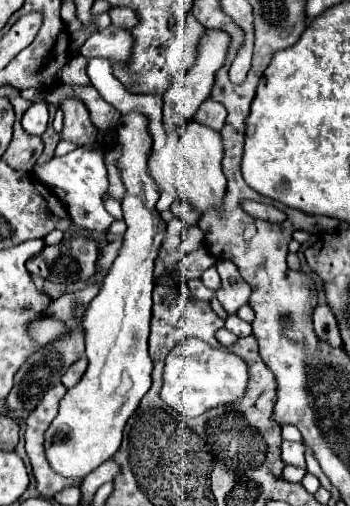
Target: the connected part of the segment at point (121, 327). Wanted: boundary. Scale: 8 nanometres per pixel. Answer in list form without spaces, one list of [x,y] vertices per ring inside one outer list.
[[[126,114],[120,118],[118,124],[118,136],[122,144],[122,160],[118,160],[118,166],[122,170],[122,180],[126,184],[126,196],[122,200],[124,210],[124,222],[128,226],[124,234],[124,244],[114,260],[108,276],[104,278],[104,286],[100,288],[98,296],[86,306],[86,314],[80,320],[80,328],[86,342],[86,358],[88,358],[88,370],[84,372],[82,380],[66,392],[66,396],[60,400],[60,412],[52,420],[50,428],[46,430],[46,454],[50,466],[66,476],[66,478],[84,478],[88,472],[98,468],[102,462],[110,460],[114,452],[120,448],[122,432],[128,422],[128,418],[136,412],[140,406],[140,400],[152,386],[152,360],[148,356],[148,332],[150,332],[150,318],[152,318],[152,290],[154,290],[154,258],[158,254],[158,248],[166,236],[166,224],[160,218],[160,212],[156,210],[158,202],[158,188],[154,180],[148,176],[146,160],[148,152],[152,148],[152,138],[148,134],[148,120],[142,114]]]

